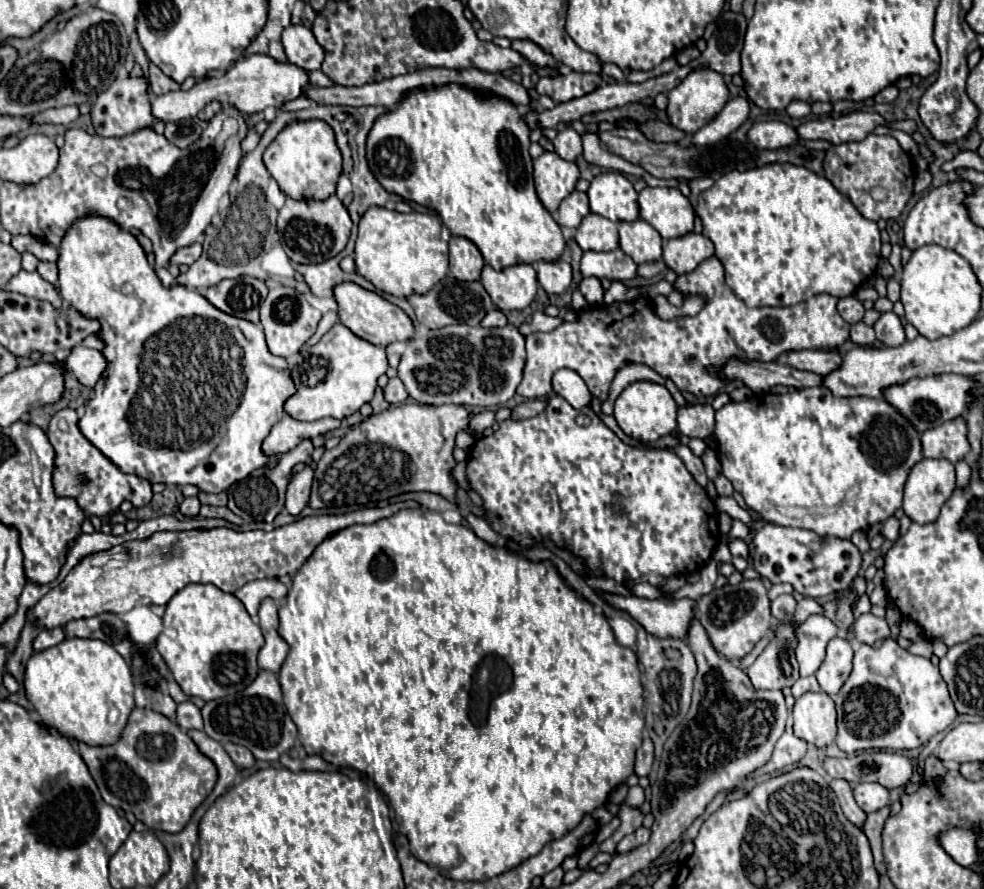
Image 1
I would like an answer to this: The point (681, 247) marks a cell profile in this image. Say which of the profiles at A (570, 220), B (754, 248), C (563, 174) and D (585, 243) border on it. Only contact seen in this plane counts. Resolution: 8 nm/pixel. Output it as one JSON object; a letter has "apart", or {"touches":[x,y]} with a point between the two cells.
{"A":"apart","B":{"touches":[711,241]},"C":"apart","D":"apart"}

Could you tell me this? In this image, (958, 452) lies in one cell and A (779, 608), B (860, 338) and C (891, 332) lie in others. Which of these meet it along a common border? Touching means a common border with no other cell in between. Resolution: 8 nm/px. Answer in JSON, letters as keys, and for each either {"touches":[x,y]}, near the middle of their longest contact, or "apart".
{"A":"apart","B":"apart","C":"apart"}

